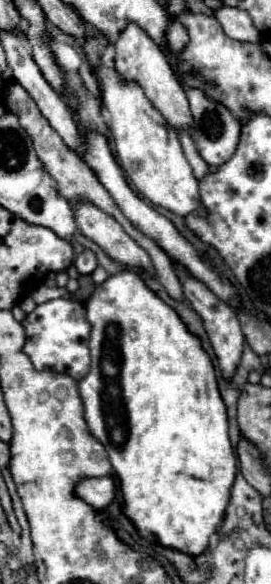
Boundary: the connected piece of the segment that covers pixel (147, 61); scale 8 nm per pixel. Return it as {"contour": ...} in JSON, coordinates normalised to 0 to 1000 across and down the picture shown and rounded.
{"contour":[[[476,39],[432,74],[424,74],[424,118],[461,135],[498,135],[528,152],[535,163],[557,170],[572,187],[624,207],[638,217],[697,217],[705,214],[705,193],[697,193],[697,173],[683,166],[683,156],[668,142],[653,139],[631,111],[616,108],[601,87],[579,80],[579,74],[498,39]]]}

